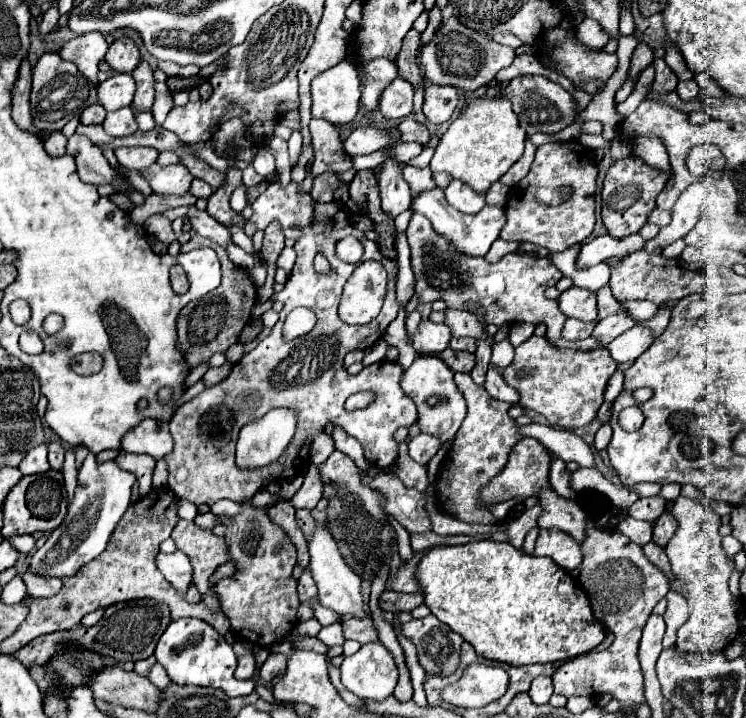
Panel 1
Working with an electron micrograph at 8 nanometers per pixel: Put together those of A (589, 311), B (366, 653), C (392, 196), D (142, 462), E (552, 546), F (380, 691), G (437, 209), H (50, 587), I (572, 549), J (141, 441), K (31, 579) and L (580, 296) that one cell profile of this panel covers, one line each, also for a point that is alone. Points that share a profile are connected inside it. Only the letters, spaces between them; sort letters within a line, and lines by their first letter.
A L
B F
C
D
E I
G
H K
J

